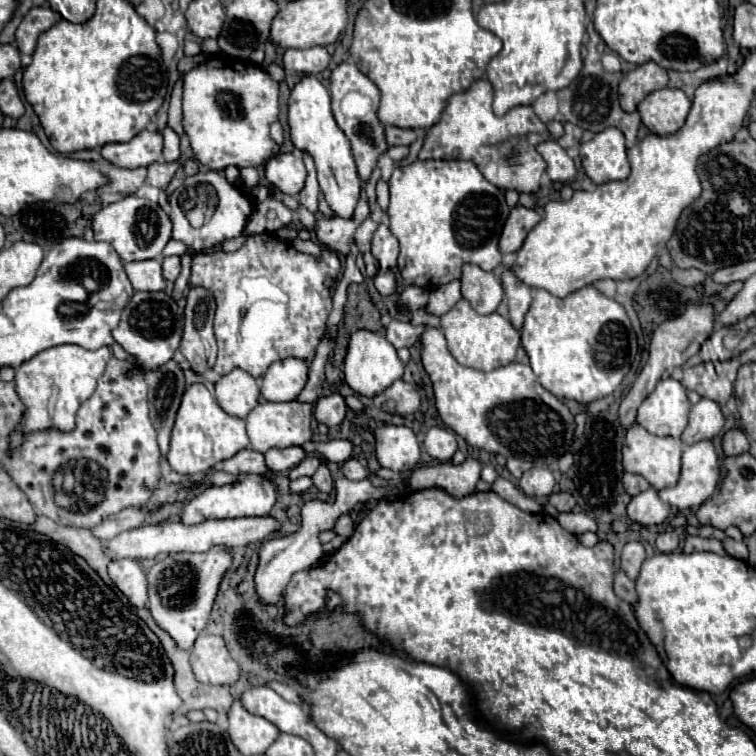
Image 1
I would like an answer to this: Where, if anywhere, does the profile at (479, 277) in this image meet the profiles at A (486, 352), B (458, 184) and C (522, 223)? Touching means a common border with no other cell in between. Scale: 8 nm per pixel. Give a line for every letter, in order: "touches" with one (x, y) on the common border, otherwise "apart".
A: touches (475, 309)
B: touches (476, 265)
C: apart

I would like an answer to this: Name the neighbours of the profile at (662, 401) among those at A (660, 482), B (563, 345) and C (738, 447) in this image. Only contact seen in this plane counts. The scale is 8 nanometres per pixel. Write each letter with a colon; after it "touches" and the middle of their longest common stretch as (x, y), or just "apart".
A: touches (654, 434)
B: apart
C: apart

